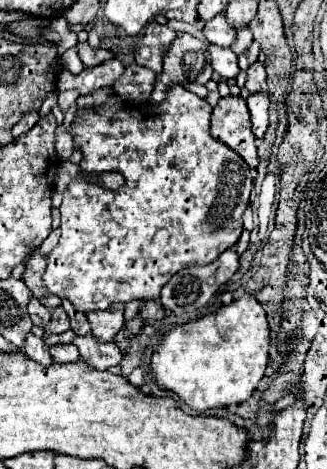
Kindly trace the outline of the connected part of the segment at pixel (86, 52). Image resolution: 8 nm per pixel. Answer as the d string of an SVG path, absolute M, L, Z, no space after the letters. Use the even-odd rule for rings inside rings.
M77 43L77 53L79 53L79 59L85 67L93 67L93 65L99 65L107 59L113 57L113 53L105 51L105 49L97 49L97 47L91 47L89 43Z

